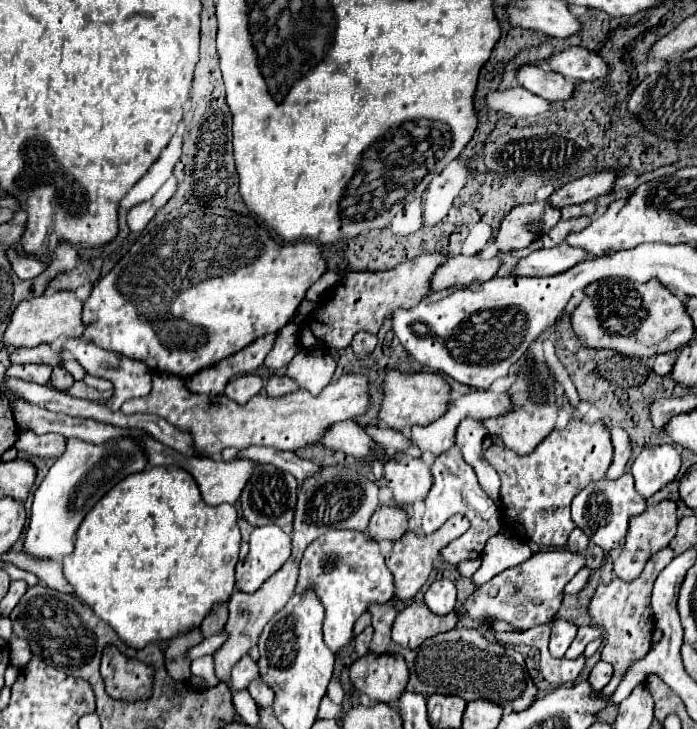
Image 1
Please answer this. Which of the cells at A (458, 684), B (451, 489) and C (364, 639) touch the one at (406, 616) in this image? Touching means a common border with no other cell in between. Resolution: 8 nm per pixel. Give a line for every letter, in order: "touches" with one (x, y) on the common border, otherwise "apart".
A: touches (418, 645)
B: apart
C: apart

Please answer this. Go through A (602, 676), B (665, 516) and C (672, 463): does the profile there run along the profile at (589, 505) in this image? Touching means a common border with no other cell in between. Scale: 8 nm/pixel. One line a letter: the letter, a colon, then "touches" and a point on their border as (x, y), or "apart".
A: apart
B: touches (629, 520)
C: touches (635, 487)

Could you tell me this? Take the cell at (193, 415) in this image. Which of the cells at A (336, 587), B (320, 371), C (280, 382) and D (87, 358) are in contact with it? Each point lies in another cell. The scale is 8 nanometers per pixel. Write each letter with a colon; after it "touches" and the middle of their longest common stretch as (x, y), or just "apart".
A: apart
B: touches (319, 392)
C: touches (281, 395)
D: touches (140, 395)

